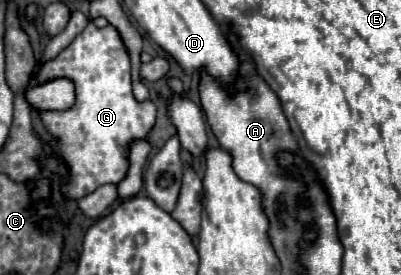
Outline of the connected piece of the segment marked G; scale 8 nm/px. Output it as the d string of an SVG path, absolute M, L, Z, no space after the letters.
M88 23L56 59L42 65L36 81L42 85L58 77L66 77L74 83L76 101L64 111L40 111L42 125L56 139L56 153L46 157L42 167L50 173L58 173L62 161L70 177L62 179L60 193L64 199L78 201L94 193L100 185L118 185L126 177L130 143L146 139L152 131L156 123L156 105L150 99L144 103L134 99L130 55L110 23L102 29Z

